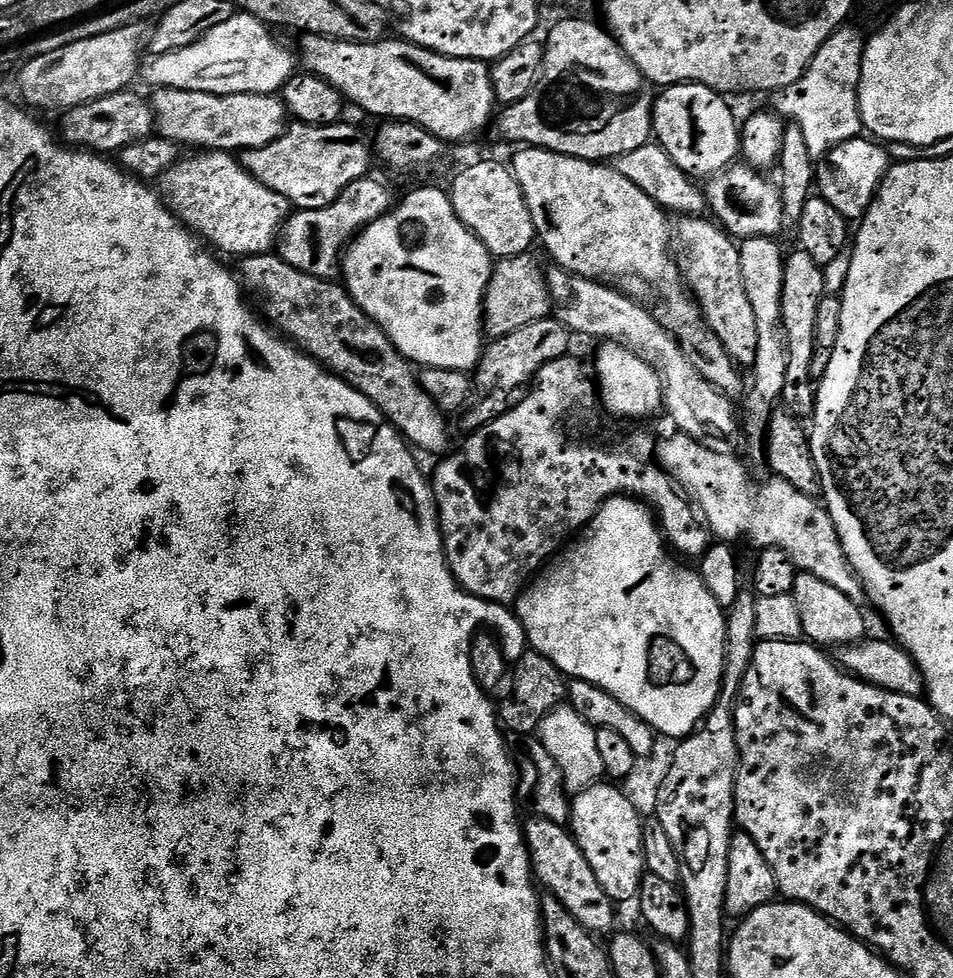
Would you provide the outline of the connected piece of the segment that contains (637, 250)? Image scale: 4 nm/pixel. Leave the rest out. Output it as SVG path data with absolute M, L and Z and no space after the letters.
M521 147L510 167L534 218L534 226L539 243L553 256L555 263L567 272L587 280L616 282L612 280L637 280L660 288L663 284L680 284L682 277L679 263L674 259L671 246L670 220L663 208L657 206L630 178L616 172L615 167L604 162L579 160L573 156L563 156L548 152L545 148Z

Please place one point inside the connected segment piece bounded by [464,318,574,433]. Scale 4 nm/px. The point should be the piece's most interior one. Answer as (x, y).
(509, 362)

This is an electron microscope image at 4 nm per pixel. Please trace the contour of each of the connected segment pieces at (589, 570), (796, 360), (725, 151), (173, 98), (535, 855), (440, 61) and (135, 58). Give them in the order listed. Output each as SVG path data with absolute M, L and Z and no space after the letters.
M612 496L596 511L594 518L580 529L578 535L563 550L556 553L538 575L525 587L514 605L514 616L524 627L533 649L545 656L554 666L558 666L565 677L574 680L585 680L605 688L626 710L638 714L642 722L646 722L661 737L669 736L672 742L679 742L692 735L703 724L709 710L716 705L720 696L720 683L724 677L724 655L726 654L726 619L725 609L718 606L714 594L706 590L706 582L700 577L695 567L687 568L673 553L660 531L659 523L647 504L630 496Z
M796 250L793 256L789 255L784 265L782 314L788 335L790 360L794 365L794 370L788 373L788 385L784 388L782 400L800 418L804 418L804 415L807 417L814 408L814 392L811 387L808 389L808 384L810 385L808 371L810 370L810 358L814 354L814 318L818 314L818 302L826 295L824 272L825 269L816 264L814 258L810 258L810 254L802 250Z
M670 84L661 92L652 106L652 135L686 175L711 178L737 163L741 125L721 93L701 84Z
M158 88L150 103L156 114L156 132L181 146L194 144L198 150L239 153L246 148L261 148L277 140L290 117L283 99L273 94L206 94L177 88Z
M529 819L523 825L524 843L528 846L528 857L532 859L533 877L570 912L577 922L591 934L611 933L617 927L617 905L602 890L598 878L594 878L594 870L590 870L590 862L586 862L586 854L578 846L575 836L565 825L549 820Z
M301 35L300 52L298 48L298 56L302 61L303 67L307 71L313 73L318 78L322 78L326 82L330 82L330 86L334 86L334 90L338 90L341 96L349 105L357 104L364 112L369 112L372 116L384 116L385 121L390 120L409 120L412 124L422 126L431 136L437 136L439 140L451 142L451 140L460 140L459 142L468 142L476 136L484 127L489 127L490 121L493 119L494 111L497 107L496 92L492 89L492 74L489 65L482 60L463 60L462 58L454 58L453 56L443 56L437 52L431 52L429 48L419 48L417 44L410 44L403 38L385 38L374 42L373 44L359 44L358 42L350 42L349 40L335 40L329 36L310 36Z
M135 24L110 30L110 34L98 34L98 38L70 42L70 46L54 50L54 54L42 54L18 73L20 92L25 100L23 103L33 104L28 105L33 109L45 108L48 112L63 114L69 108L77 108L98 98L125 91L135 76L137 79L138 69L142 64L140 51L143 48L145 51L146 28L144 24Z

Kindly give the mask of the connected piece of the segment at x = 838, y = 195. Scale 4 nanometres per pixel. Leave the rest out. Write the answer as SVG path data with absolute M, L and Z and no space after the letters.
M857 138L844 141L834 146L824 158L816 164L815 191L842 214L849 222L859 222L864 219L868 207L874 202L880 183L888 173L890 161L887 147L872 138Z

